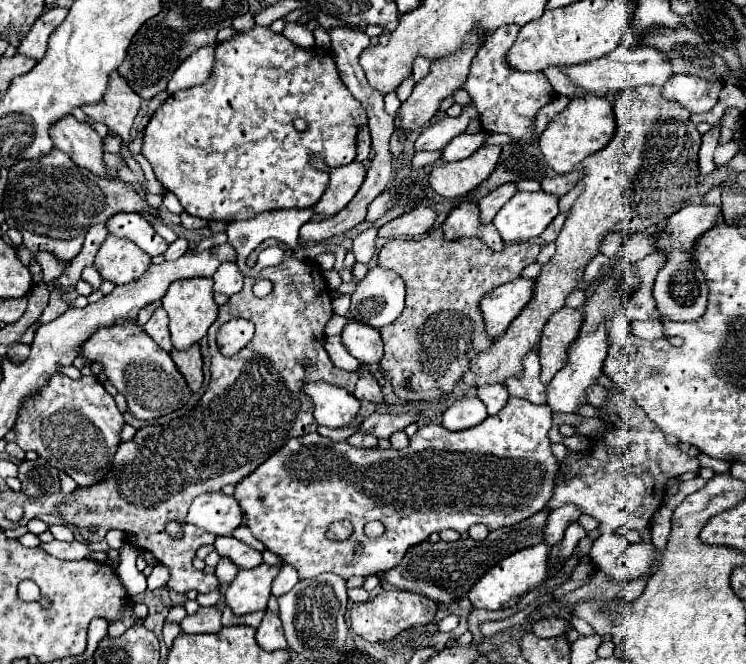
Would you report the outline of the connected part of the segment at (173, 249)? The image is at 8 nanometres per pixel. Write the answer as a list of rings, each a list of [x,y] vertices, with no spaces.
[[[178,237],[178,239],[176,239],[176,241],[166,249],[164,257],[166,257],[168,261],[174,261],[174,259],[182,257],[186,251],[188,251],[188,241],[186,241],[186,239],[182,239],[182,237]]]

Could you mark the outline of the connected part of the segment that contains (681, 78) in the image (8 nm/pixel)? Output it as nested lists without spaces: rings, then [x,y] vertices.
[[[672,75],[662,87],[662,97],[678,101],[690,113],[708,113],[718,103],[722,81],[704,81],[690,75]]]

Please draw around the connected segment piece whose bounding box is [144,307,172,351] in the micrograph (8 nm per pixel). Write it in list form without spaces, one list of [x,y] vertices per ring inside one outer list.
[[[158,307],[150,321],[144,325],[144,331],[164,349],[164,351],[170,351],[172,349],[172,341],[170,341],[170,331],[168,331],[168,313]]]

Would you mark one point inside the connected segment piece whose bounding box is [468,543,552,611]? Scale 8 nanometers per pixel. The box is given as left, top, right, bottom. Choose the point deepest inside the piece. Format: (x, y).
(511, 579)

